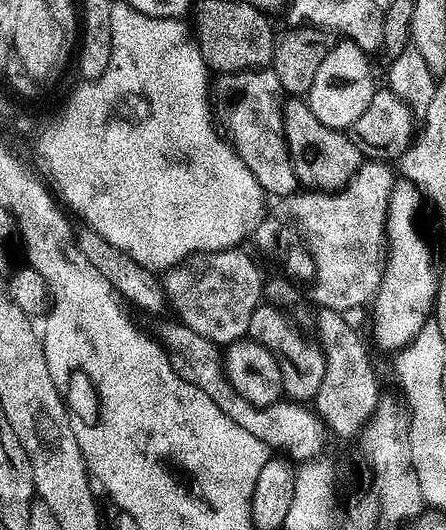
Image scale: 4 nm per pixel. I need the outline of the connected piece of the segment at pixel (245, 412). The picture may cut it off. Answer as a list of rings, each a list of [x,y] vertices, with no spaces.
[[[179,321],[160,324],[156,335],[166,348],[174,370],[189,383],[196,385],[196,389],[208,393],[208,397],[212,397],[212,402],[223,411],[224,417],[236,421],[236,425],[252,433],[252,437],[264,441],[266,447],[273,452],[281,453],[291,460],[296,459],[294,461],[316,459],[325,452],[322,450],[326,447],[328,427],[318,416],[317,410],[289,401],[279,401],[267,407],[252,405],[252,401],[248,401],[230,384],[230,378],[226,376],[224,355],[217,344],[199,333],[194,333]]]

